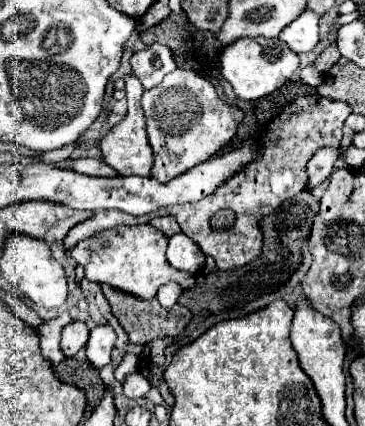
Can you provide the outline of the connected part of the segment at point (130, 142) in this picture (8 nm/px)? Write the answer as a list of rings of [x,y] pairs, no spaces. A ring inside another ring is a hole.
[[[127,77],[125,79],[125,91],[127,91],[127,103],[129,103],[129,111],[125,115],[125,119],[121,123],[117,123],[101,141],[99,141],[99,149],[103,153],[103,161],[113,167],[119,175],[149,175],[151,165],[153,165],[153,151],[151,145],[147,141],[147,133],[145,133],[145,115],[141,111],[141,95],[143,95],[143,87],[139,83],[137,77]]]

